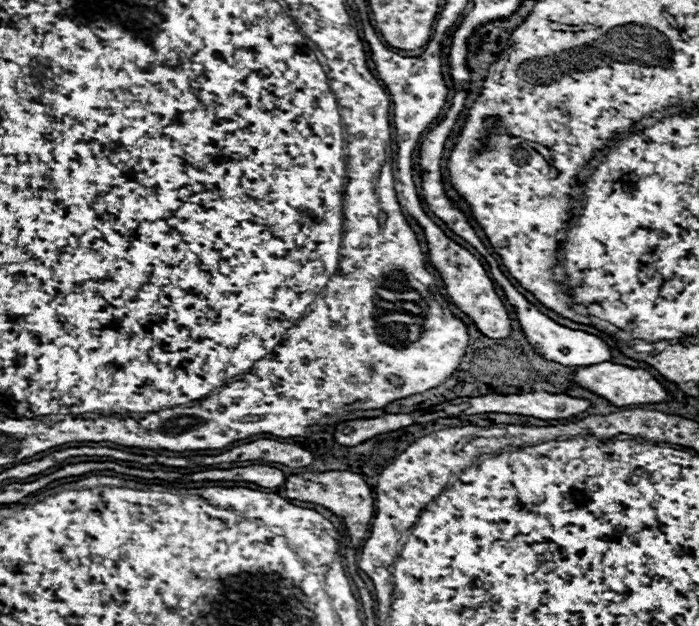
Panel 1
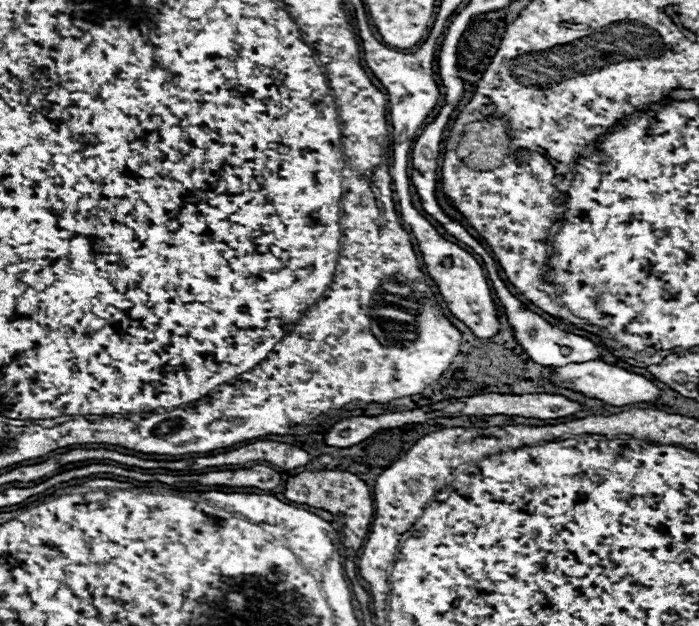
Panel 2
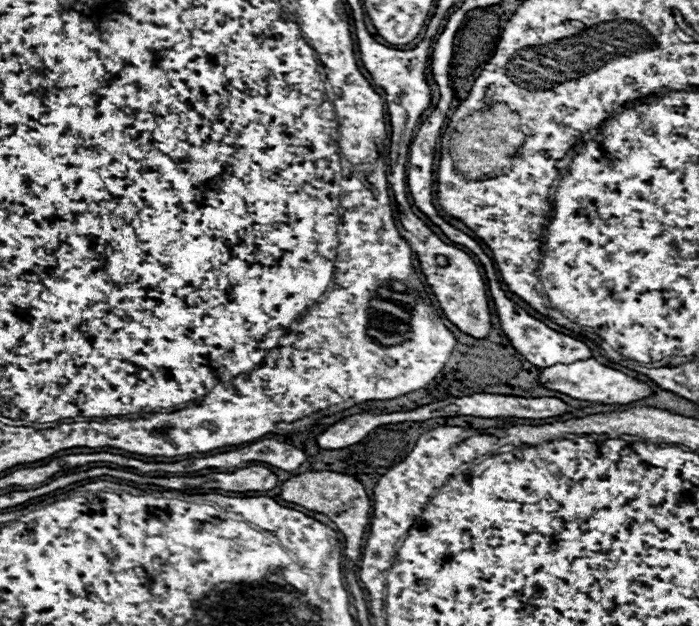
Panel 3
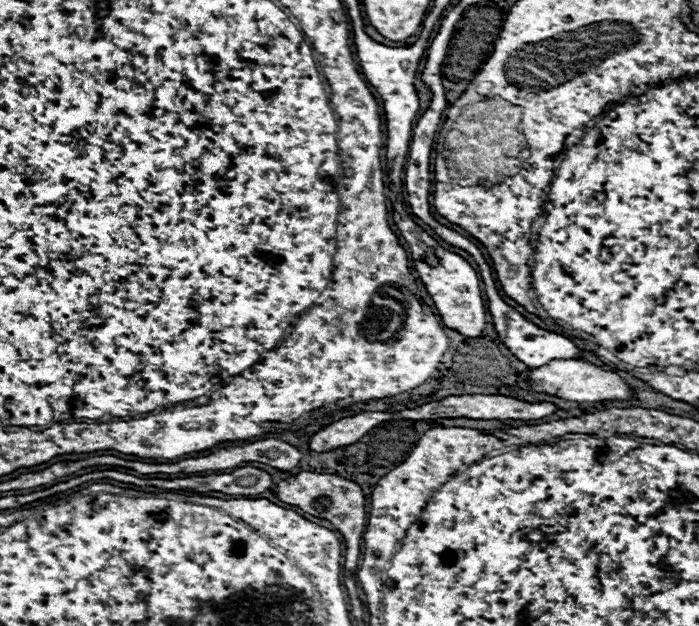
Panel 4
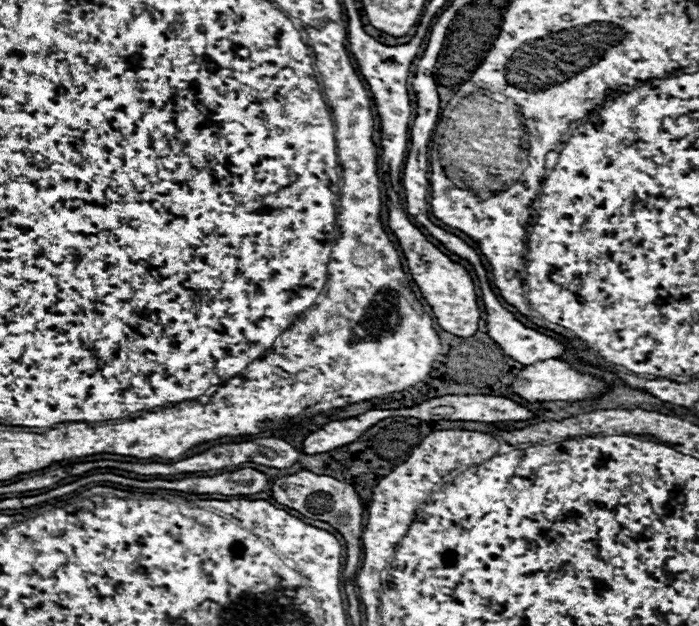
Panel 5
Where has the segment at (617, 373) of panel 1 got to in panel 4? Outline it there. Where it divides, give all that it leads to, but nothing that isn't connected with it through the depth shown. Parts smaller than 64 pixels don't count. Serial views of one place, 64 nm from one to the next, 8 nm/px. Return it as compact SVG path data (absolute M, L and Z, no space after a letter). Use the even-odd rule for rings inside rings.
M552 360L546 366L534 368L530 372L530 390L546 392L572 402L606 402L606 400L628 400L634 394L634 388L626 384L616 372L602 370L600 366L584 360Z

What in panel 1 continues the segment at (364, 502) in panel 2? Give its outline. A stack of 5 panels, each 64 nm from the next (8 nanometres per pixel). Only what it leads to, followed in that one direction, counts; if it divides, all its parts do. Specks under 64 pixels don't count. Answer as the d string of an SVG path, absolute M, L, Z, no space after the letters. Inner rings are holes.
M306 472L306 474L292 474L286 480L286 496L294 500L304 500L304 502L314 502L322 504L328 510L332 510L336 516L346 518L348 526L348 546L358 548L364 542L364 536L368 532L368 524L374 516L374 498L370 492L370 486L354 472Z

